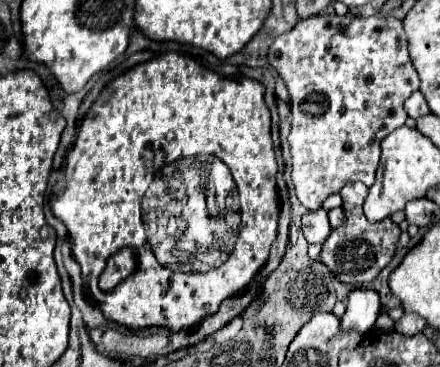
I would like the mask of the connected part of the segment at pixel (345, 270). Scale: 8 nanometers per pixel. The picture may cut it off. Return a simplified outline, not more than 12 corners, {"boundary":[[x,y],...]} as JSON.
{"boundary":[[368,187],[342,191],[344,221],[320,261],[348,285],[364,285],[390,263],[400,237],[392,219],[362,213]]}

